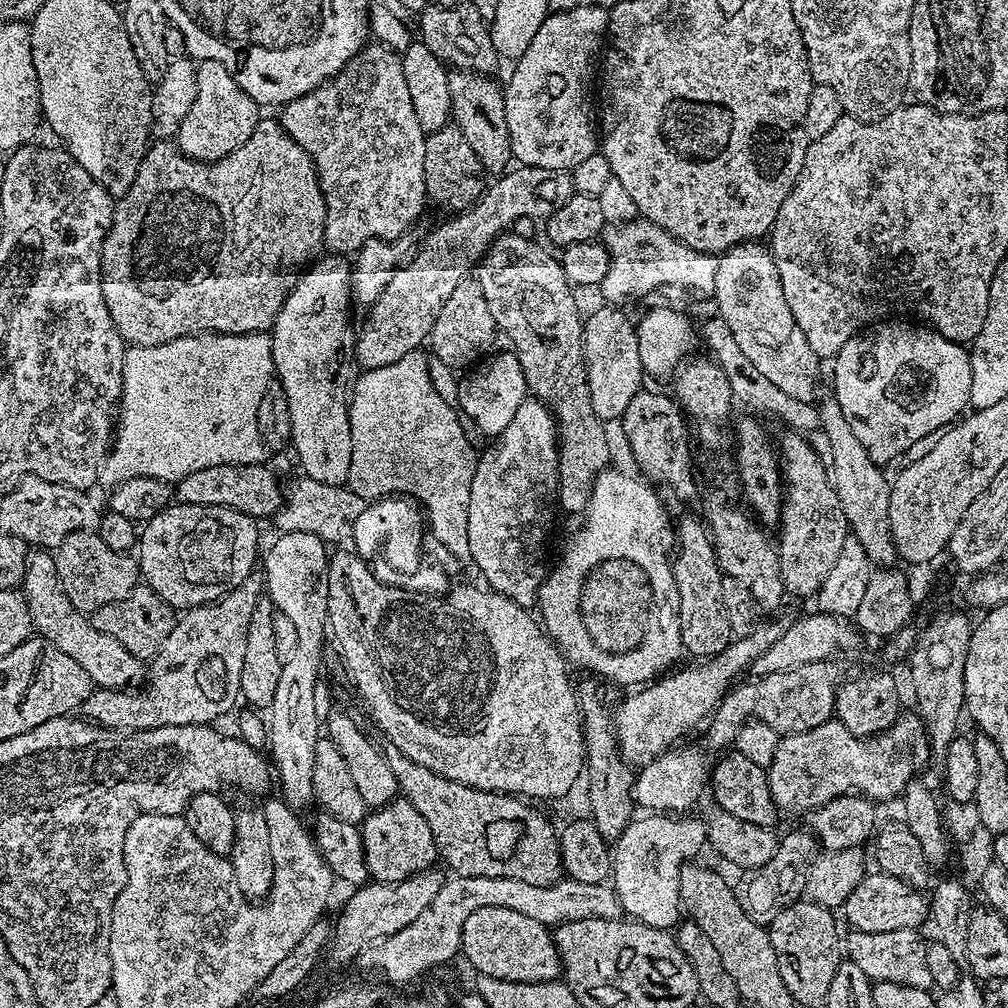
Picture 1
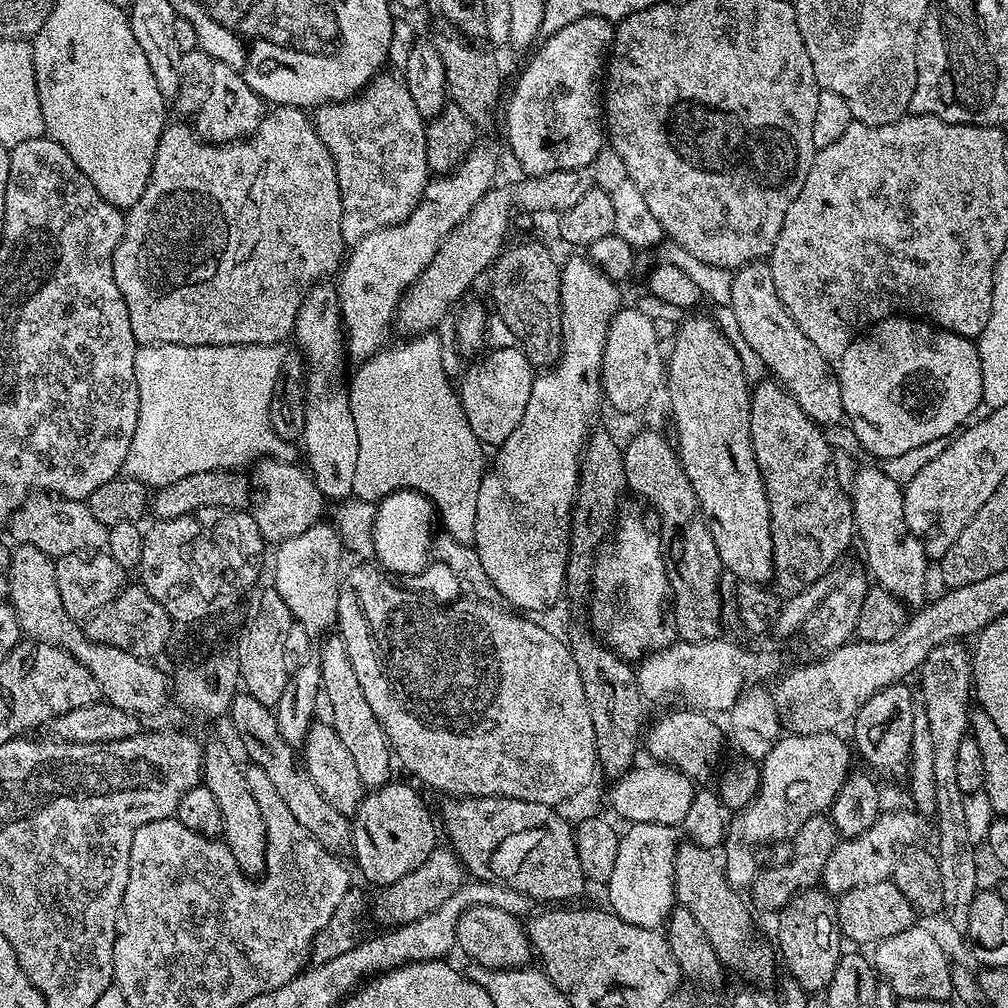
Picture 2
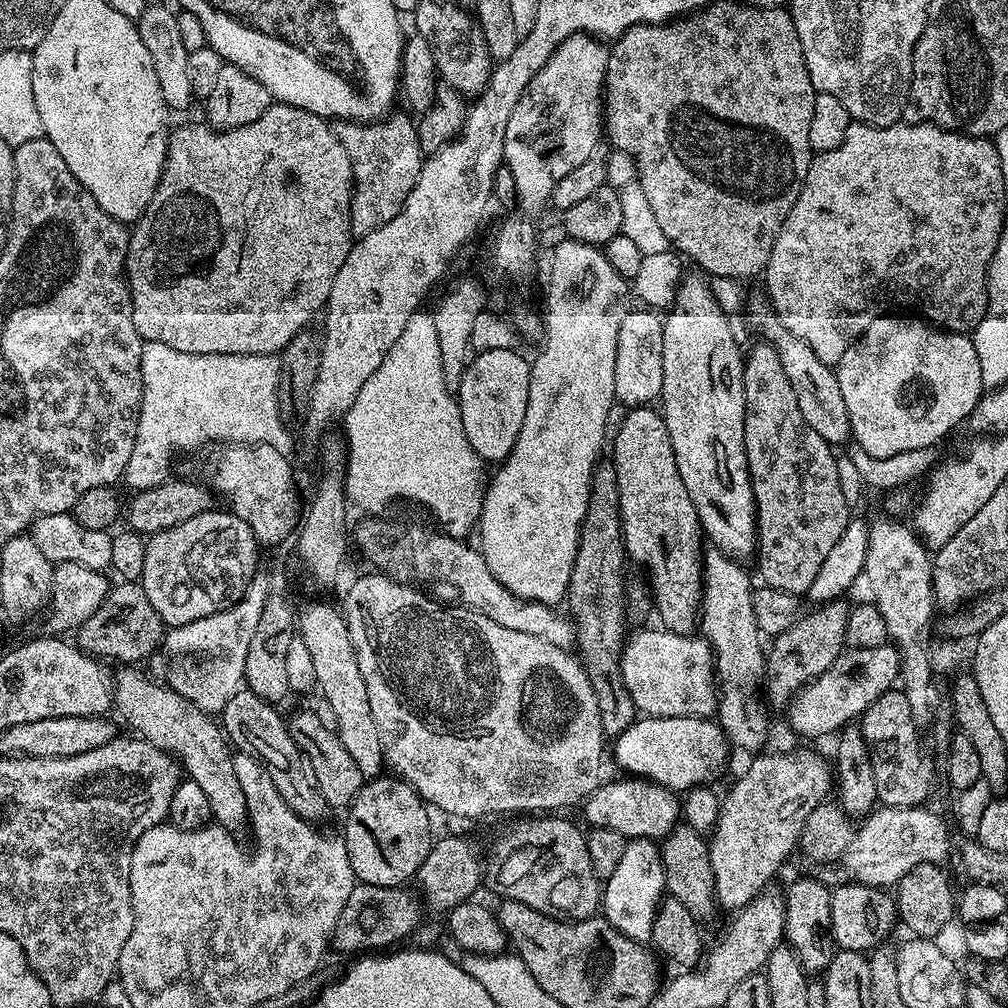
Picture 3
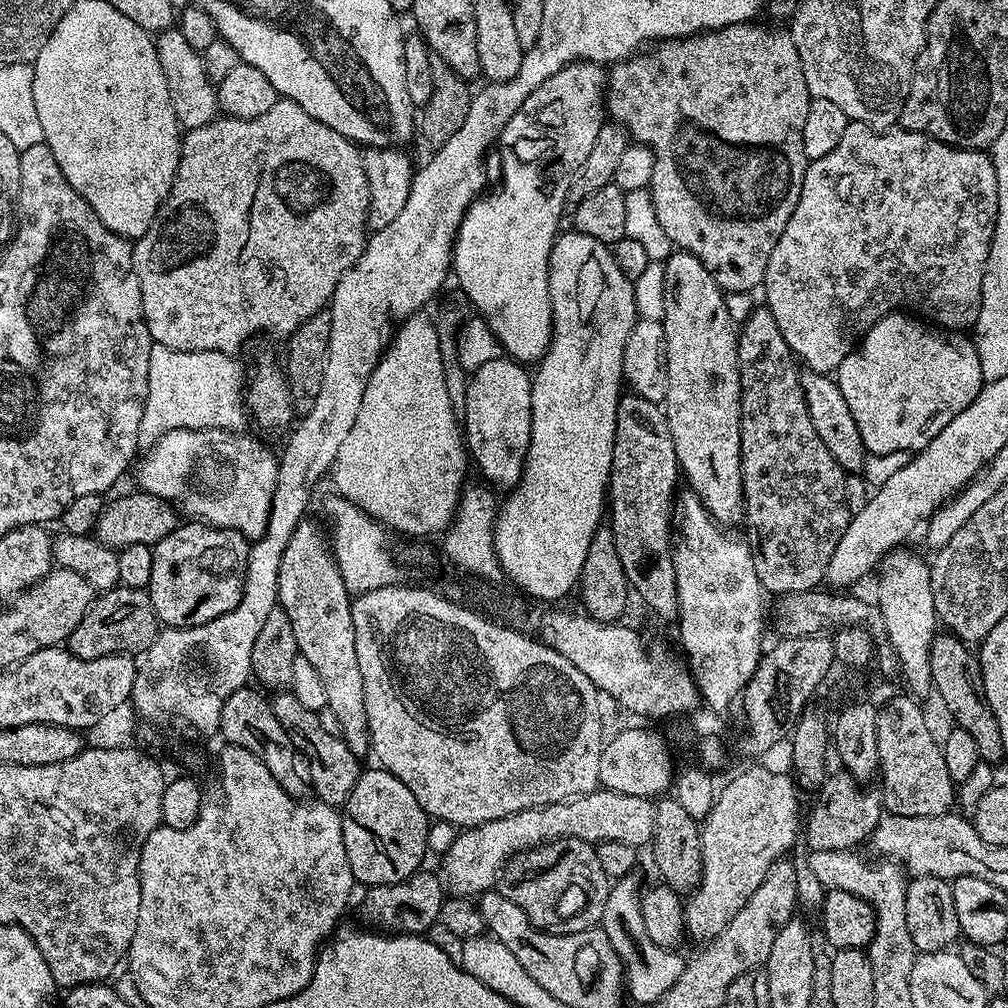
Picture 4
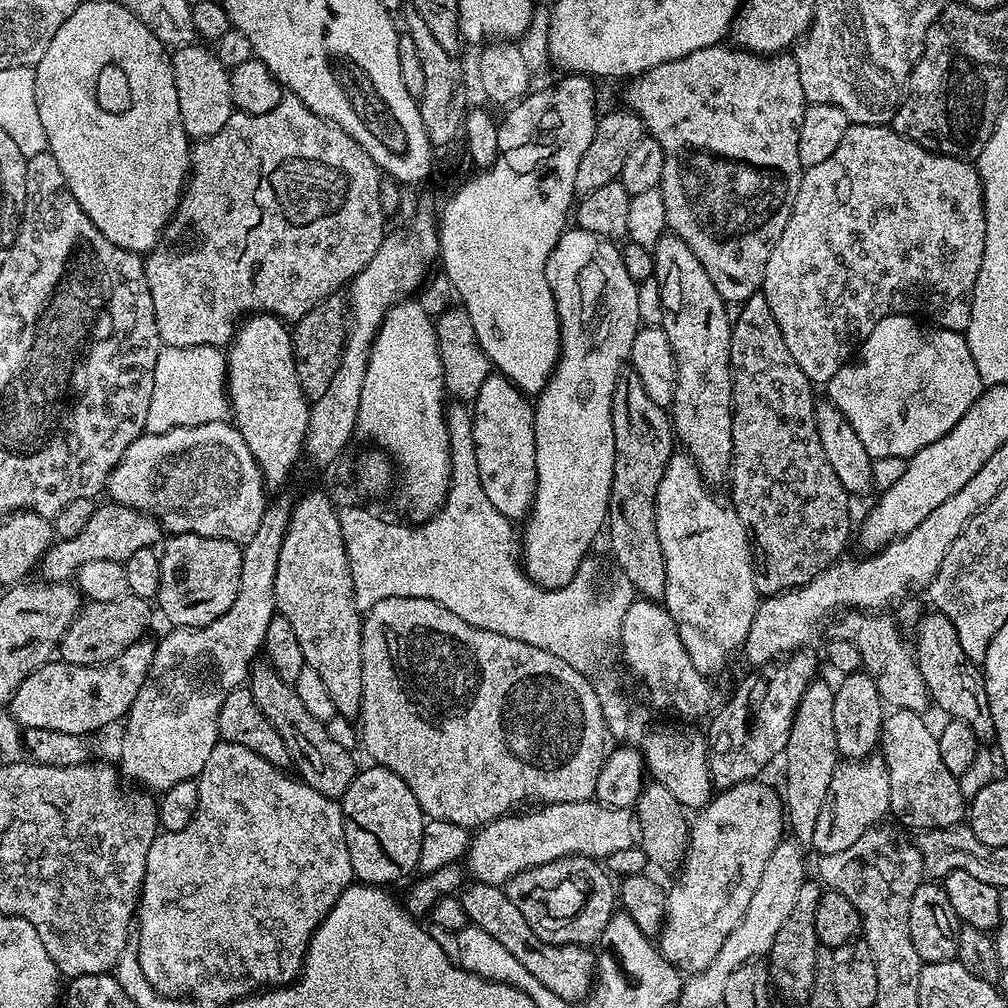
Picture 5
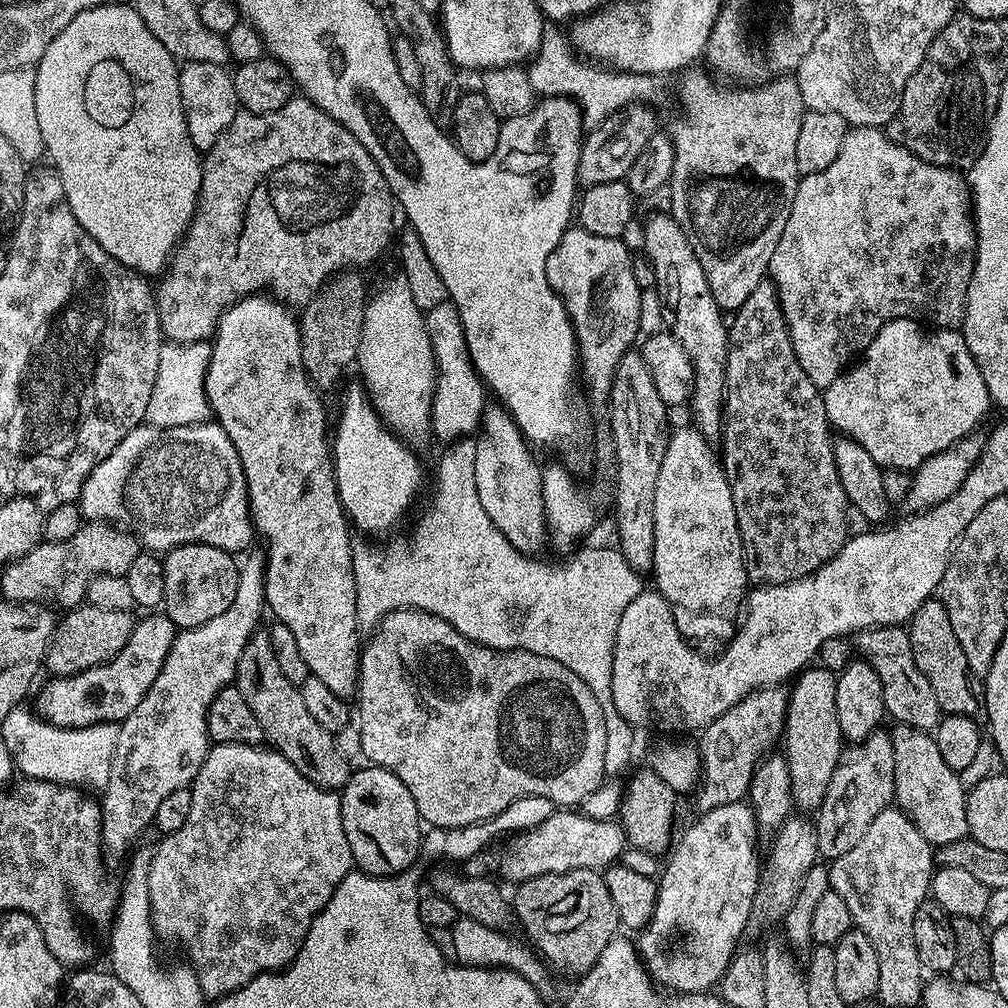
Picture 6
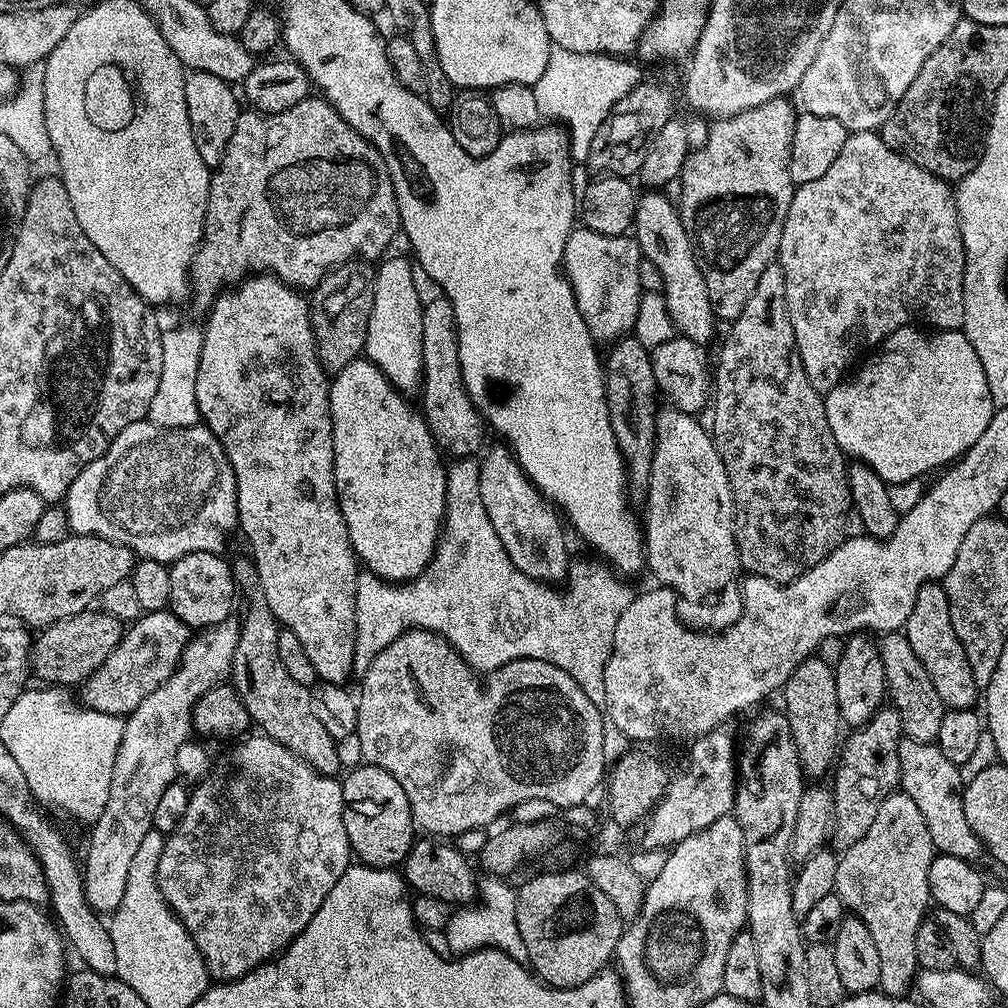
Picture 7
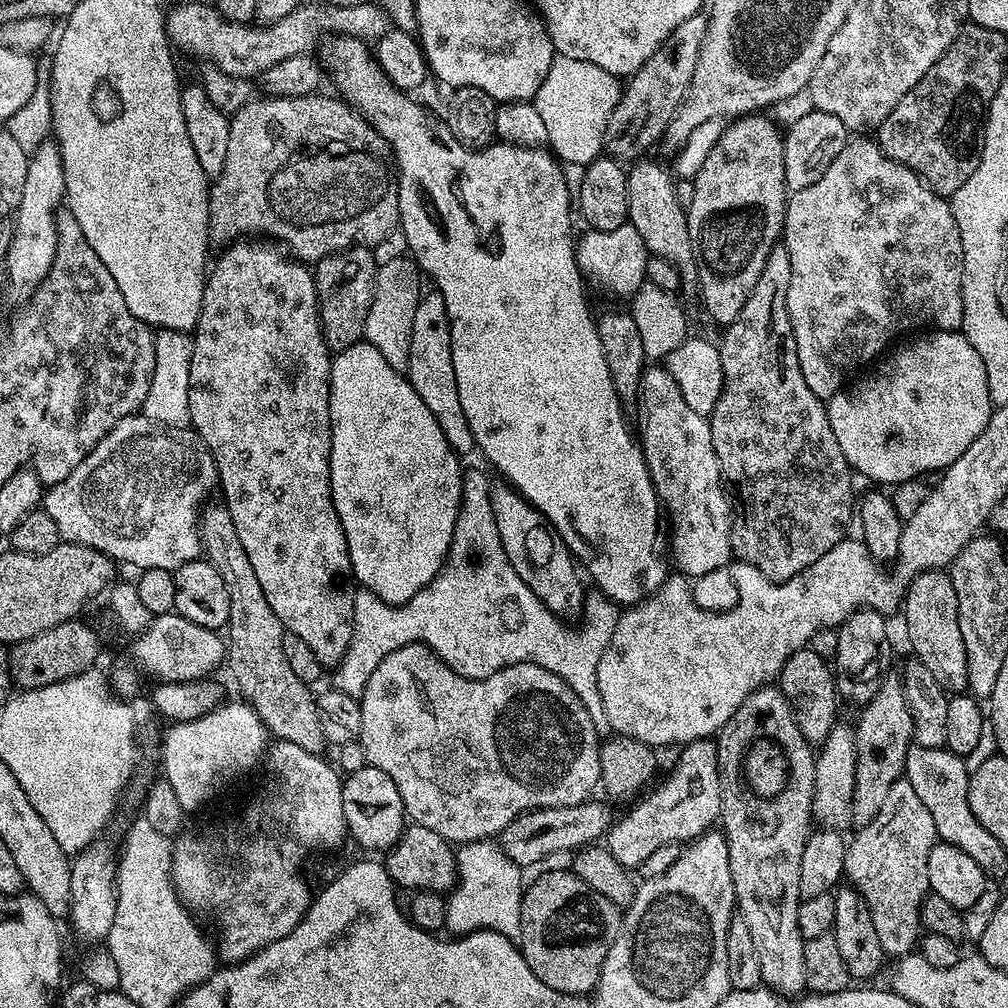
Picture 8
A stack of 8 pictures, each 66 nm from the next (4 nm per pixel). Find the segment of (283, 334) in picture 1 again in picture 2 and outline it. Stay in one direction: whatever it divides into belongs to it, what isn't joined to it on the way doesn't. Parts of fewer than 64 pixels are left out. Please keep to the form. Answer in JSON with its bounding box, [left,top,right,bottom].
[294,282,358,502]

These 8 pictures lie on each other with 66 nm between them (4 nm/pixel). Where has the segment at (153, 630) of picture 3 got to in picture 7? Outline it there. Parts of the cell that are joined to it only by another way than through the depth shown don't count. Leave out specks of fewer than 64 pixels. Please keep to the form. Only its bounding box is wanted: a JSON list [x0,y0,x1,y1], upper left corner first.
[30,610,122,686]

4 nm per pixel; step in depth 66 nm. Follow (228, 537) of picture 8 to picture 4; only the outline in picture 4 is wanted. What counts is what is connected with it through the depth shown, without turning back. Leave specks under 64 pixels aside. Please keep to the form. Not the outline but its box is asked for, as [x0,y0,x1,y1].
[271,690,362,806]

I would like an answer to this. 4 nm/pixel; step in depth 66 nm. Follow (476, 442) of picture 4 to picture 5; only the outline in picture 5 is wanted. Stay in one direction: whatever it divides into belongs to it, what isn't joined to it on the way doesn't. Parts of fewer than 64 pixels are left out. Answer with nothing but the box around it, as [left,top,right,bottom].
[470,374,536,522]

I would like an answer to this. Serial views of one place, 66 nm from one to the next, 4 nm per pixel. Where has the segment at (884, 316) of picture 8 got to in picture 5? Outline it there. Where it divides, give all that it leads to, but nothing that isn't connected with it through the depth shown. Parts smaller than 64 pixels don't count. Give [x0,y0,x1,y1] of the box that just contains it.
[762,124,985,386]

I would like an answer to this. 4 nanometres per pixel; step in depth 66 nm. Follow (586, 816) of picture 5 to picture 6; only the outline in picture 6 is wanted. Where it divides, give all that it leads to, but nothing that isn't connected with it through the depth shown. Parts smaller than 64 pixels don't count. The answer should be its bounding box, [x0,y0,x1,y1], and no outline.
[499,810,626,882]

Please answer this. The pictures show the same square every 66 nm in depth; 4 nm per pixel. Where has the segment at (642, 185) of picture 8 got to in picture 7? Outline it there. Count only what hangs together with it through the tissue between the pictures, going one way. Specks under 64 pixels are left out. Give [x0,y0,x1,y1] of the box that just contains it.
[634,190,718,342]

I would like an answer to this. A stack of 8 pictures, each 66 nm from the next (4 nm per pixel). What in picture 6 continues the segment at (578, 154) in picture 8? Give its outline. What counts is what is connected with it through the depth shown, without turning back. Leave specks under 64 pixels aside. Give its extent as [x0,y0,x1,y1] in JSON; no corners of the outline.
[527,26,657,129]

